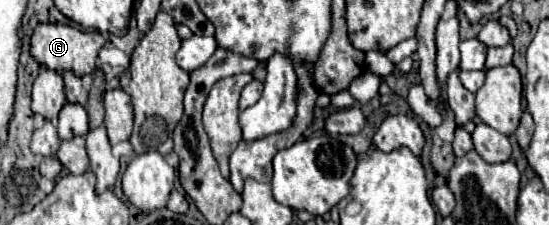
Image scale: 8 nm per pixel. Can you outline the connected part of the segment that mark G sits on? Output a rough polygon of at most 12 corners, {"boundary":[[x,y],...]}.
{"boundary":[[41,23],[31,57],[57,73],[95,71],[101,33]]}

